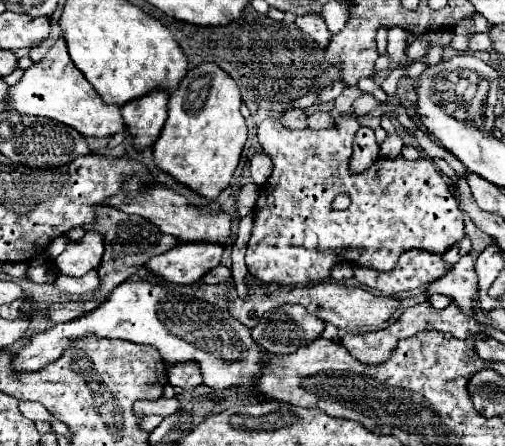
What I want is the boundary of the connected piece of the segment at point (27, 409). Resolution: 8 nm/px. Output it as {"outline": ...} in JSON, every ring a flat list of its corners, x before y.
{"outline":[[22,401,22,403,20,403,20,411,22,411,24,417,28,417,28,419,32,419,32,421,46,421,46,423,50,423,52,419,56,419,56,417,50,415,40,403,26,403,26,401]]}

